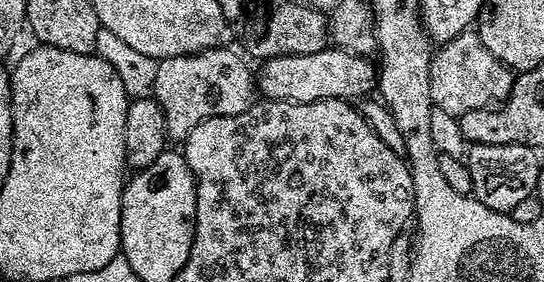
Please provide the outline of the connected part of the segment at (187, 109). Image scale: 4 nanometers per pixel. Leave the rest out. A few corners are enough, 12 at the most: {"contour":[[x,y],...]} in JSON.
{"contour":[[229,49],[158,61],[165,132],[253,105],[254,67]]}

